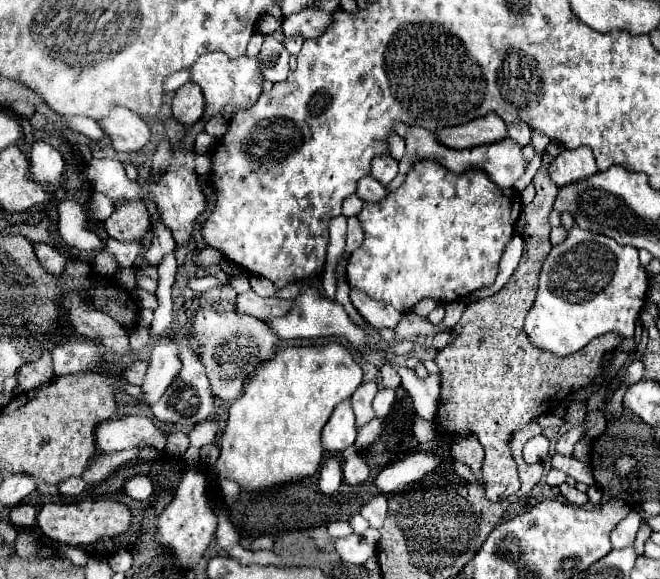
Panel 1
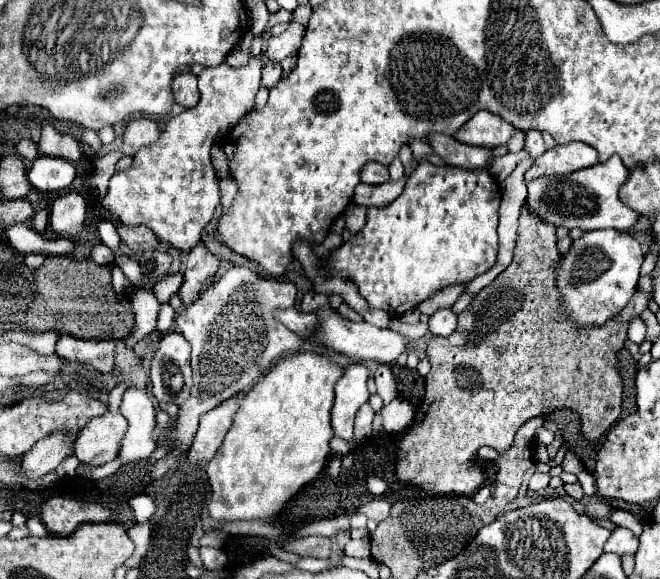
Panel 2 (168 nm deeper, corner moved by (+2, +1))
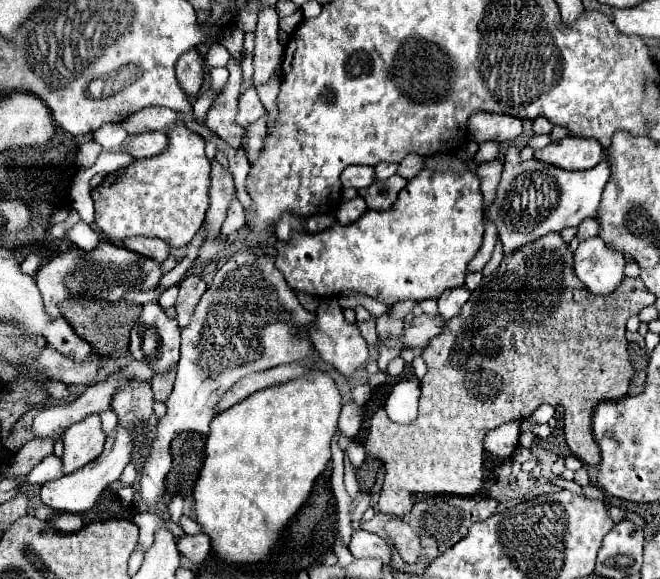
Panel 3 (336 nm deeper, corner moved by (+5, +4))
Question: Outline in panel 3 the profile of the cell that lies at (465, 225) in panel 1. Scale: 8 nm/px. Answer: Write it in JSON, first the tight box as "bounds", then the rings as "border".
{"bounds":[276,168,484,306],"border":[[[422,168],[418,176],[408,180],[404,190],[398,194],[396,204],[384,212],[368,210],[364,218],[352,226],[332,226],[324,234],[294,232],[288,244],[276,242],[276,268],[284,274],[290,288],[308,292],[312,296],[340,296],[346,290],[372,296],[374,300],[392,306],[402,300],[426,300],[440,298],[448,288],[464,284],[466,266],[478,254],[484,236],[484,208],[480,178],[476,172],[464,170],[434,170]]]}

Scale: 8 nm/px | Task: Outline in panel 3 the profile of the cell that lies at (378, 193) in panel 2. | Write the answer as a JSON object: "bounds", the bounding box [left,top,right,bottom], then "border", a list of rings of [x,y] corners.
{"bounds":[360,174,406,210],"border":[[[394,174],[388,180],[372,182],[368,188],[360,190],[360,194],[366,200],[370,210],[388,210],[404,186],[406,186],[406,180],[398,174]]]}

